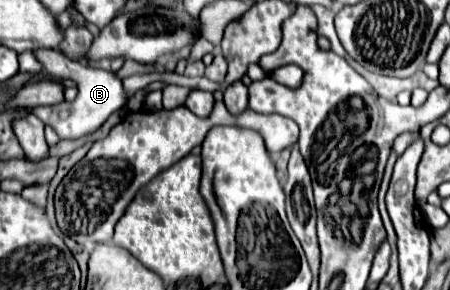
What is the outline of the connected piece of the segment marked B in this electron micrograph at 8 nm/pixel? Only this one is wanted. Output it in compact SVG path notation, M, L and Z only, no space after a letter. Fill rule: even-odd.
M35 49L33 55L41 61L41 65L45 65L45 71L53 77L67 77L77 81L77 97L73 101L61 101L53 107L37 107L33 109L33 113L45 123L51 125L55 129L55 133L61 139L79 139L91 131L95 131L99 125L105 123L105 119L113 113L125 107L127 103L127 95L123 91L121 79L117 79L111 71L103 71L103 69L89 69L85 63L81 61L73 61L69 57L65 57L61 51L57 49Z

